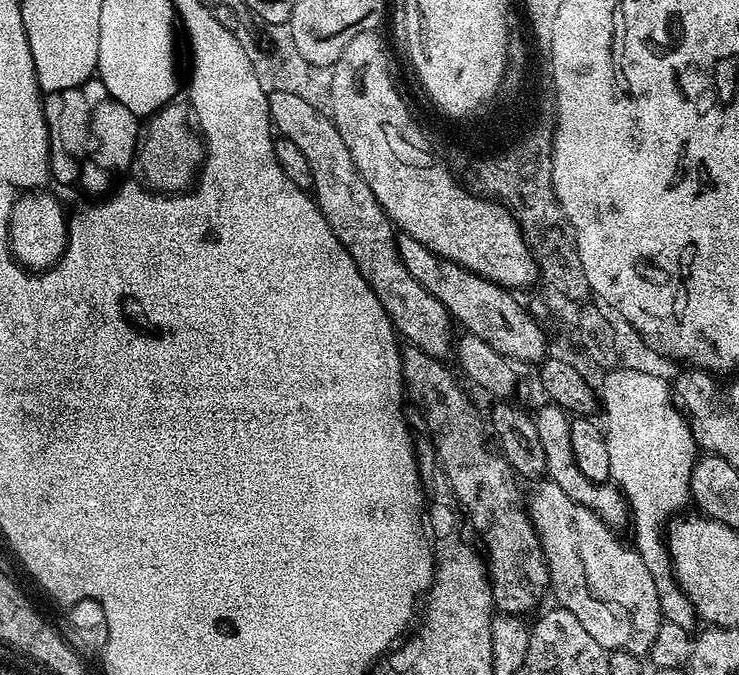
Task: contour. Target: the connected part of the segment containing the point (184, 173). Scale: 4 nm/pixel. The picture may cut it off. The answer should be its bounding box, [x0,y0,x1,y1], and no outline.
[140,102,203,194]

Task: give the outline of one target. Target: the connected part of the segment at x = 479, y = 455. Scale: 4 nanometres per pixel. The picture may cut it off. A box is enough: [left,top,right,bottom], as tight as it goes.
[400,346,550,614]

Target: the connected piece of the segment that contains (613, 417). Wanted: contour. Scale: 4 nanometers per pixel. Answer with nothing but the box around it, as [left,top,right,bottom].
[598,366,698,629]

